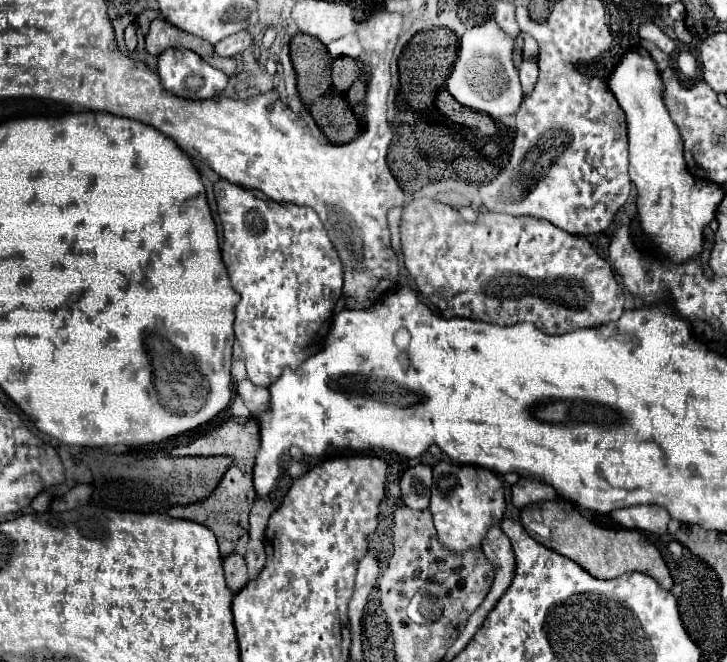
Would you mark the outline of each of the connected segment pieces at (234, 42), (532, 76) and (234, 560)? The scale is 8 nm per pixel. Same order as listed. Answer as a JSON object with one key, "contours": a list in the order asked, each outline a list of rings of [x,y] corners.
{"contours":[[[[238,31],[222,41],[218,41],[214,45],[214,51],[222,57],[236,57],[238,53],[242,53],[244,49],[248,49],[252,45],[252,33],[250,31]]],[[[532,57],[524,59],[522,65],[520,65],[520,81],[522,81],[524,93],[532,91],[534,83],[536,83],[536,77],[538,77],[538,65],[536,65],[536,61]]],[[[230,553],[224,559],[224,571],[226,571],[226,583],[228,583],[230,589],[240,591],[248,583],[248,579],[246,579],[246,561],[244,561],[242,555]]]]}

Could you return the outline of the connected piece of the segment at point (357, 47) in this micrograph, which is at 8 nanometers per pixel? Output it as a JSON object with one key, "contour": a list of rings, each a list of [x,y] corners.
{"contour":[[[350,33],[344,39],[338,39],[338,41],[330,43],[328,51],[330,51],[332,57],[344,57],[344,55],[348,55],[348,57],[360,57],[362,45],[358,41],[358,35]]]}

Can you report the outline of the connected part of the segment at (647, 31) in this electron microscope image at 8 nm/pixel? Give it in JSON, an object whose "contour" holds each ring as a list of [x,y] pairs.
{"contour":[[[649,21],[640,25],[639,37],[646,41],[653,42],[659,49],[671,54],[677,49],[676,42],[669,38],[654,22]]]}

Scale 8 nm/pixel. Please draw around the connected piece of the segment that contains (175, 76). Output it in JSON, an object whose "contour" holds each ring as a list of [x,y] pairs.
{"contour":[[[188,49],[162,51],[158,55],[158,75],[168,91],[186,99],[218,97],[229,79]]]}

